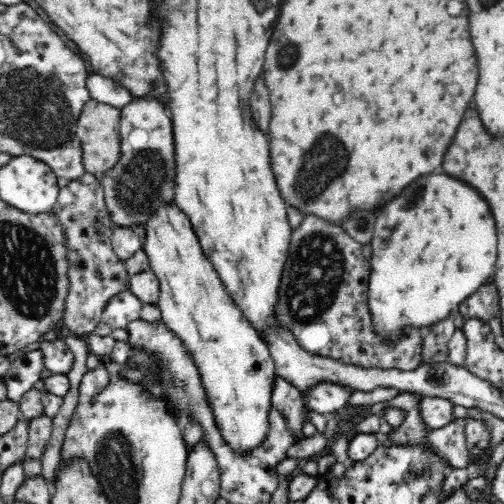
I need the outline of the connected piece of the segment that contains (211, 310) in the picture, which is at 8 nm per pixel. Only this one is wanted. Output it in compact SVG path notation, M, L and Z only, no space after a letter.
M176 203L160 205L143 227L146 231L143 249L149 258L149 269L159 280L160 292L156 303L161 320L180 337L192 355L206 389L214 421L220 427L224 441L238 453L259 447L268 434L271 390L278 375L267 344L228 294L215 267L204 254L188 215Z

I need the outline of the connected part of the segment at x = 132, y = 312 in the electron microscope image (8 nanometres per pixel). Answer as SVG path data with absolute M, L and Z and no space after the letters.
M128 288L120 291L106 304L101 321L110 329L125 329L130 322L140 319L143 302Z

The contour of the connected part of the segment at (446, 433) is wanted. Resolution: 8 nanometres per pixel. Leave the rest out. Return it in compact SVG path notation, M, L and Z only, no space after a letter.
M467 418L454 419L452 423L425 434L425 440L447 459L449 468L468 467L470 451L464 434L466 421Z

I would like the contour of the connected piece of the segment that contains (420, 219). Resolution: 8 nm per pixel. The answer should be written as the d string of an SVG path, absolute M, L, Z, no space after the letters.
M430 174L416 180L390 204L386 204L376 220L372 238L368 308L373 328L384 341L395 343L404 328L426 332L428 326L448 318L459 304L484 283L492 281L497 261L497 230L490 205L472 186L446 174Z

